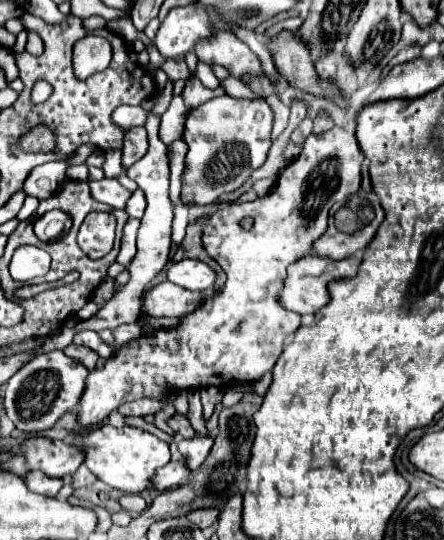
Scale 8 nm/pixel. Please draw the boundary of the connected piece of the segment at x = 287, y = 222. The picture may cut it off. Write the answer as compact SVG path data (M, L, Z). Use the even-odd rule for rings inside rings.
M333 127L319 135L309 135L301 155L291 161L281 175L277 177L277 185L273 193L255 199L251 203L237 203L223 207L207 221L203 229L203 249L209 257L213 257L221 269L227 273L227 281L221 291L213 291L205 295L199 311L209 315L209 323L215 331L185 331L185 317L179 321L175 329L163 329L153 335L141 335L125 345L121 345L111 359L103 365L97 365L89 377L83 399L79 401L77 421L83 427L91 427L103 423L111 411L119 409L119 405L135 401L135 399L161 399L173 391L191 391L191 389L205 389L205 387L229 387L233 383L255 383L267 371L273 369L275 361L279 359L285 341L301 327L301 317L293 311L287 311L279 301L279 291L287 277L287 267L307 255L313 243L327 231L327 217L329 209L345 199L347 195L355 193L361 183L361 163L363 153L355 143L353 127ZM251 217L251 229L243 229L241 221Z

